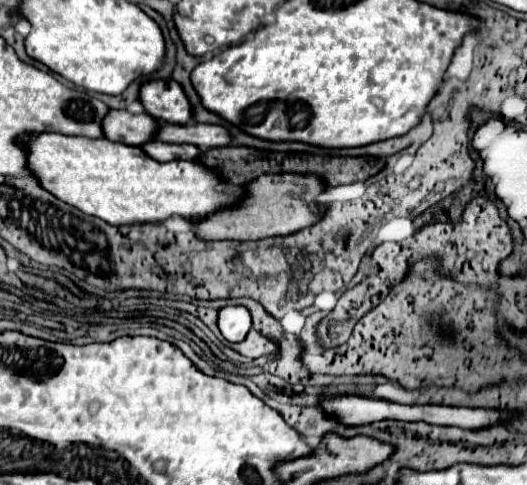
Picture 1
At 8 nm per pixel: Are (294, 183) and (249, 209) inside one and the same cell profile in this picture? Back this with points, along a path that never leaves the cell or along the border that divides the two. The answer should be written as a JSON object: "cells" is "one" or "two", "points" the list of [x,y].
{"cells":"one","points":[[273,200]]}

